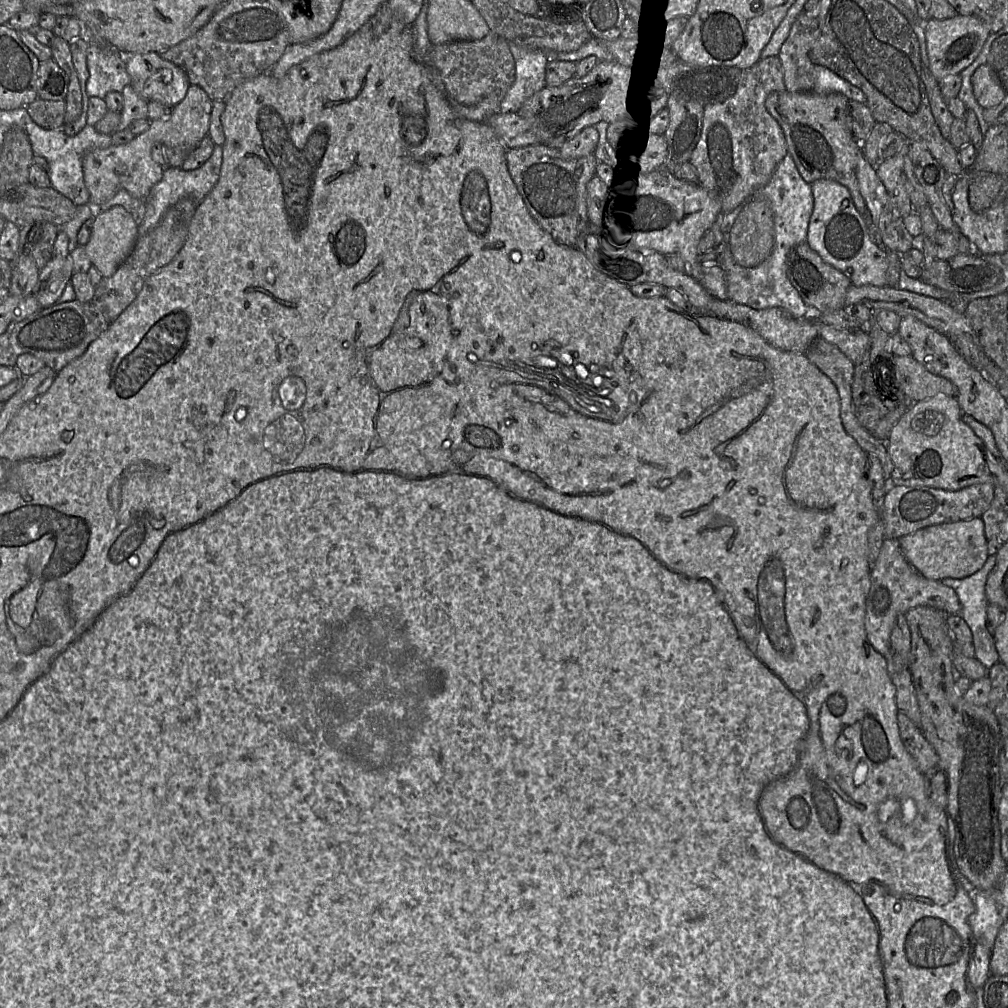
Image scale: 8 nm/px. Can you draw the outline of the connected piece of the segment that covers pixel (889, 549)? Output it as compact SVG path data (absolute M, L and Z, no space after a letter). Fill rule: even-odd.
M885 538L871 569L871 586L866 599L865 629L875 650L887 656L890 636L898 616L917 606L929 606L946 614L961 615L961 603L956 592L941 581L931 580L915 570L904 557L898 539Z

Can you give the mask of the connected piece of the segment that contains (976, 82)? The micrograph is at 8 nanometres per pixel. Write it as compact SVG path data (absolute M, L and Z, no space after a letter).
M983 64L975 70L972 75L972 87L977 102L984 109L998 106L1007 94L988 64Z

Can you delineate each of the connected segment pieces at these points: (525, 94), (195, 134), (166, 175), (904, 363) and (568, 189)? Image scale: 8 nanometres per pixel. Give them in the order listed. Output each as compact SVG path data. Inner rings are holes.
M508 42L515 61L515 80L500 104L501 113L517 113L523 103L546 86L548 59L542 50Z
M190 85L186 96L166 117L150 121L152 143L192 152L208 135L213 101L197 85Z
M214 146L209 159L199 168L184 171L180 167L164 168L162 179L150 190L145 199L146 213L142 224L138 227L138 235L153 229L162 219L167 210L183 198L191 198L196 203L201 203L206 195L213 189L220 176L222 163L222 146Z
M912 355L895 356L891 374L896 386L906 395L910 403L935 396L955 397L958 389L948 379L929 372Z
M535 144L507 149L509 174L533 219L559 244L573 246L577 236L589 223L586 203L586 185L595 176L597 159L588 155L565 159L557 148Z

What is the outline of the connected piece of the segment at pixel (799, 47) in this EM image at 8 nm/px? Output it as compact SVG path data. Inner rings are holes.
M803 9L792 24L790 34L778 54L783 68L784 84L789 92L814 89L815 71L809 58L809 50L821 33L817 18L816 11L806 13Z

